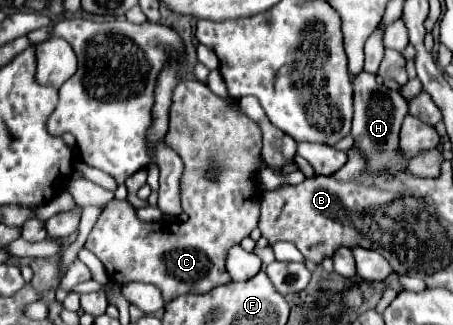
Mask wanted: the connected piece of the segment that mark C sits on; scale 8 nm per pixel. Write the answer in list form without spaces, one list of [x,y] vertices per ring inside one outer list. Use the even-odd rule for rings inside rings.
[[[179,81],[173,91],[173,105],[169,113],[169,129],[167,129],[167,145],[171,145],[181,159],[185,161],[185,179],[183,179],[183,209],[189,215],[185,223],[145,223],[137,217],[135,207],[129,201],[113,199],[107,203],[99,221],[91,229],[85,247],[103,263],[109,281],[128,283],[151,283],[161,289],[163,301],[171,303],[175,297],[185,293],[207,293],[213,287],[225,285],[231,281],[225,269],[227,249],[239,245],[241,239],[249,237],[249,233],[257,227],[259,219],[259,193],[255,189],[253,175],[257,173],[259,153],[261,153],[261,129],[255,121],[251,121],[239,107],[239,103],[231,97],[215,95],[207,85],[199,81]],[[215,163],[219,167],[217,181],[207,181],[205,171]]]

